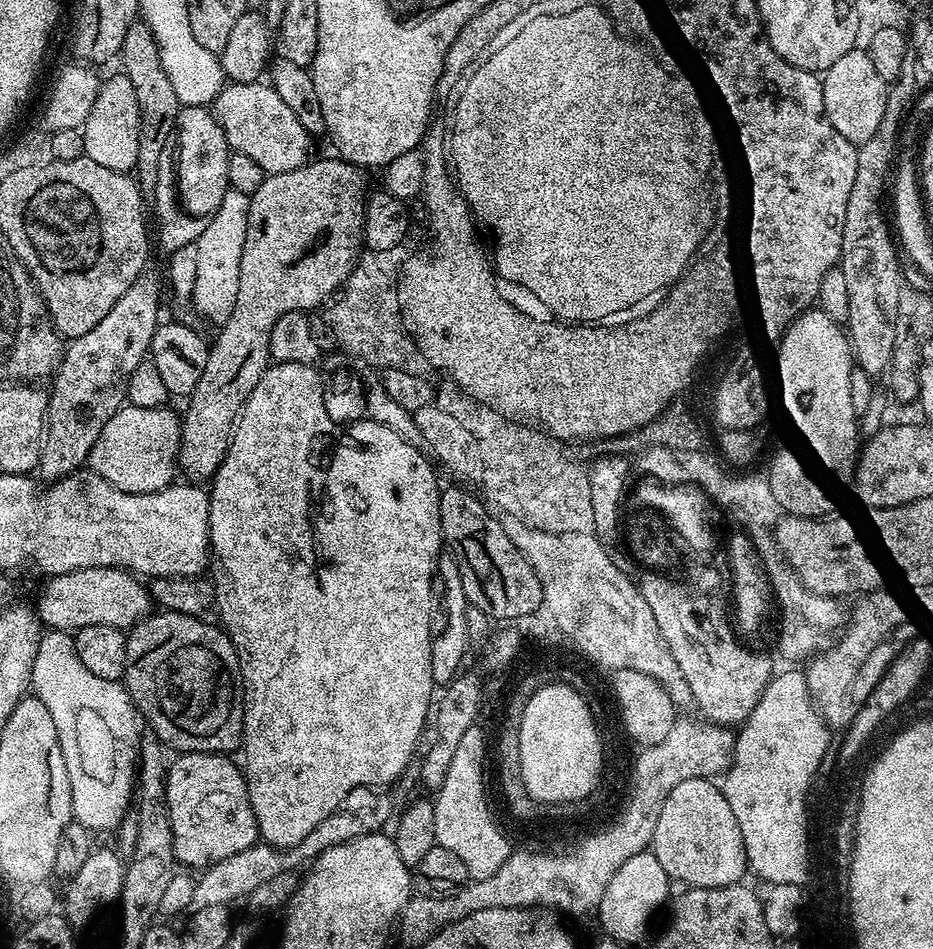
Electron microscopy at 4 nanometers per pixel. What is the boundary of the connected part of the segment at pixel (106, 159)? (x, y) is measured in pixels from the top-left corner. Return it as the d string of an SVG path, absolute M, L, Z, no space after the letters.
M117 74L109 80L101 79L100 89L94 98L94 106L90 106L90 114L84 119L82 131L84 133L84 155L98 162L98 166L106 166L106 170L125 174L135 169L138 158L140 107L138 106L138 94L134 94L134 86L128 76Z

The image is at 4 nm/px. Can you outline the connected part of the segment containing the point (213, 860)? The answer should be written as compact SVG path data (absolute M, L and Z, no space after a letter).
M185 752L175 758L164 777L175 859L203 870L257 843L256 819L241 765L219 752Z

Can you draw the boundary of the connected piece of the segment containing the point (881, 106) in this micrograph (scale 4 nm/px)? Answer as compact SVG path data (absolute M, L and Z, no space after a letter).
M854 47L834 66L830 66L822 76L824 81L824 112L836 130L849 142L861 146L879 130L886 112L889 81L878 74L872 56L862 48Z

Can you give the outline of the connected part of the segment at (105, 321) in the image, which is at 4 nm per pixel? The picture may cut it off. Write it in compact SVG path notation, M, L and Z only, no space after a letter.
M141 274L132 283L94 330L67 341L48 392L46 431L38 465L38 476L44 482L55 482L71 472L81 471L88 463L94 442L98 442L98 434L102 434L102 426L124 407L130 374L149 355L156 325L162 320L160 284L148 275Z

